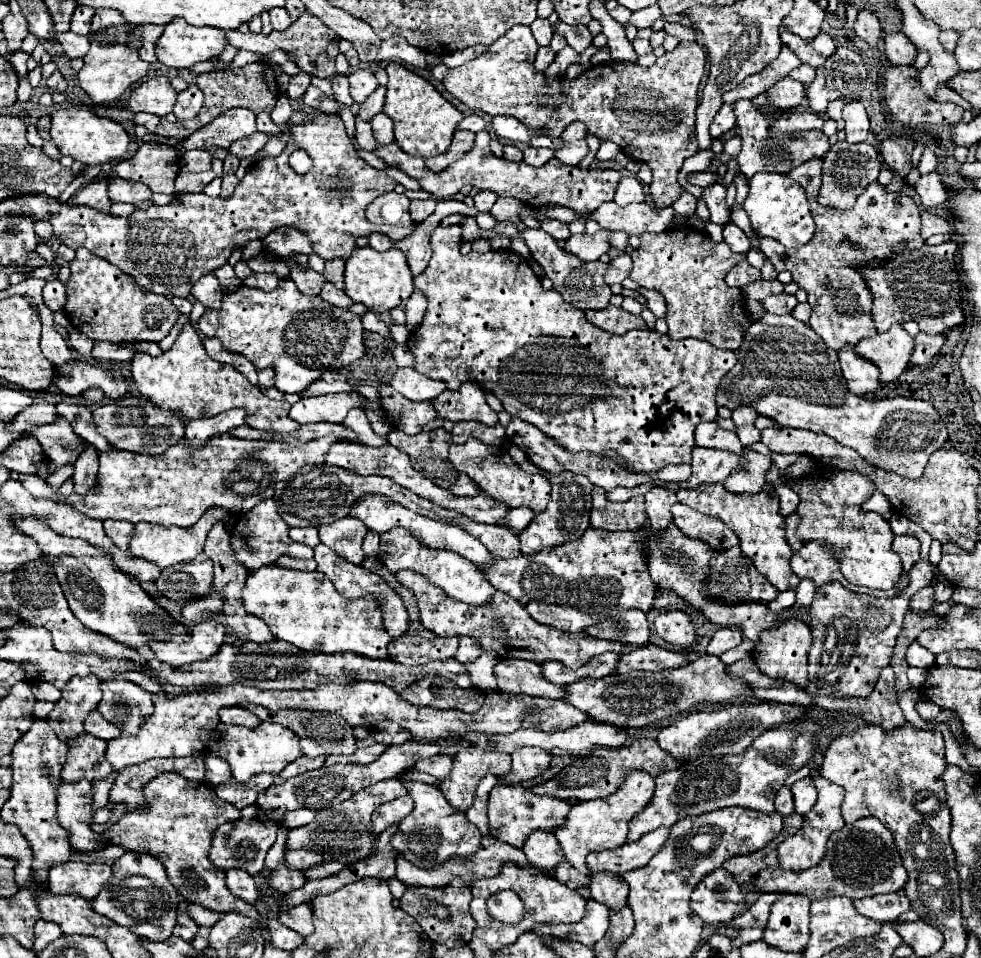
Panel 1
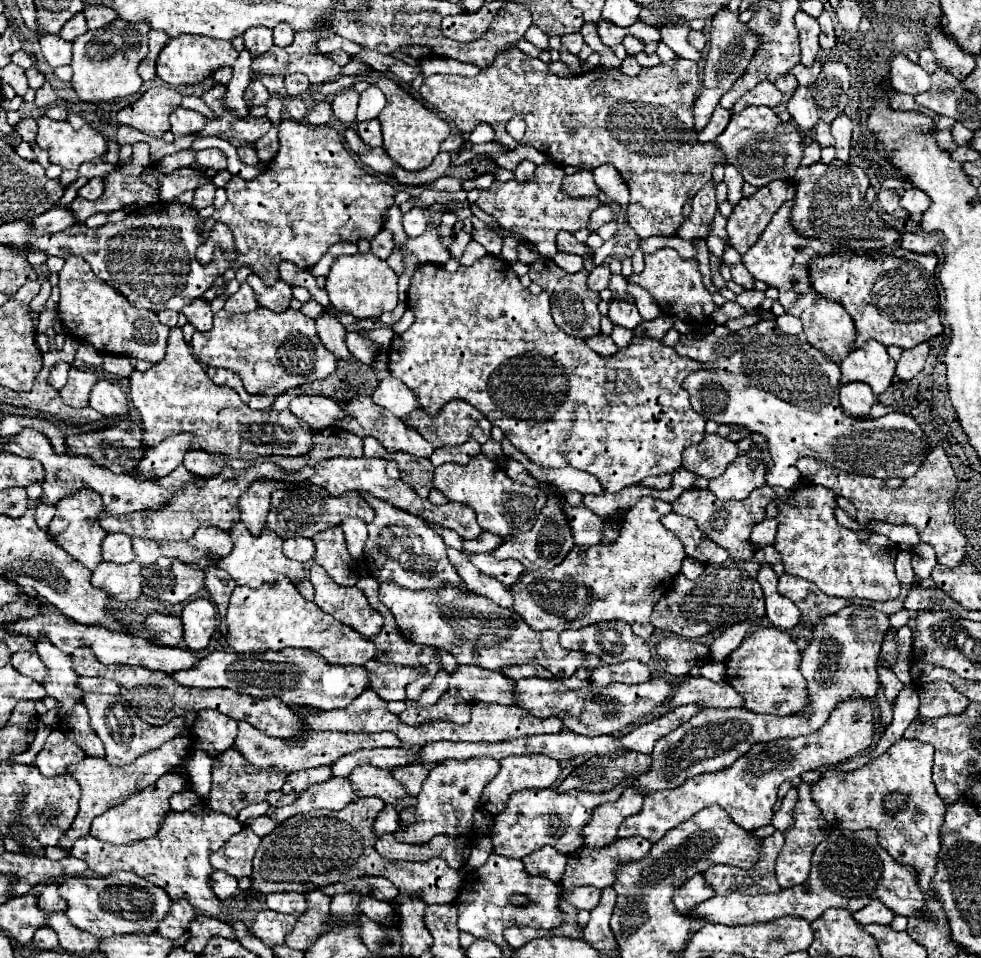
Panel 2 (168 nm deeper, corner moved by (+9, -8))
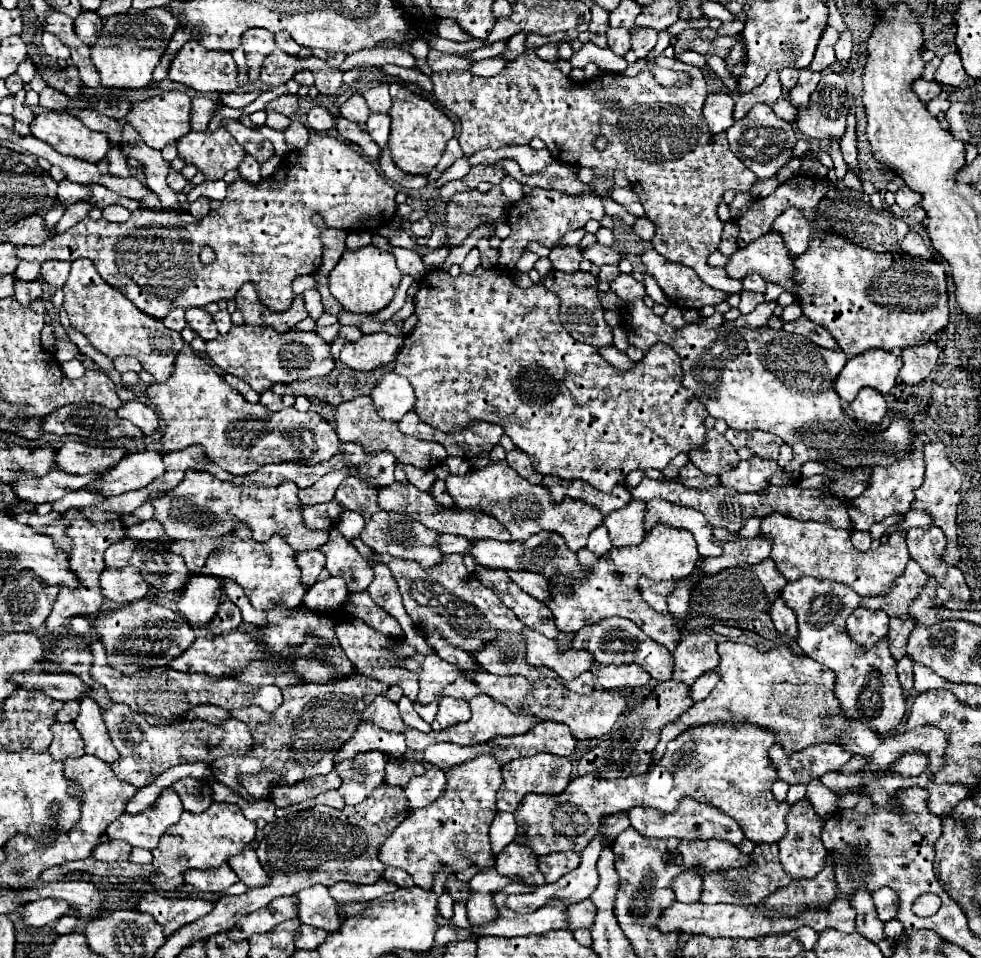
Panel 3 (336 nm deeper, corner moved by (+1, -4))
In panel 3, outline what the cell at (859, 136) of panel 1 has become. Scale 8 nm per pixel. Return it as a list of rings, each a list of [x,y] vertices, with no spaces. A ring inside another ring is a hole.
[[[848,114],[846,132],[840,138],[840,148],[842,148],[846,164],[850,168],[854,168],[856,166],[856,120],[854,120],[854,114]]]

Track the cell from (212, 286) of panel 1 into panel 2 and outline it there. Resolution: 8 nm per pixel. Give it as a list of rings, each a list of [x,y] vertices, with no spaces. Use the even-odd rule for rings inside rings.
[[[198,298],[196,302],[190,302],[182,314],[188,318],[188,322],[198,330],[198,332],[204,332],[204,330],[210,330],[212,328],[212,310],[210,310],[210,304],[202,298]]]

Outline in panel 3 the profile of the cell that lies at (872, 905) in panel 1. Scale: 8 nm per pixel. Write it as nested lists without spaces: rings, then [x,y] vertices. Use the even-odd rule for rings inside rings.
[[[880,888],[872,894],[874,898],[874,906],[876,906],[876,912],[878,912],[878,918],[882,922],[888,922],[892,918],[896,918],[896,912],[898,912],[898,896],[890,890],[890,888]]]

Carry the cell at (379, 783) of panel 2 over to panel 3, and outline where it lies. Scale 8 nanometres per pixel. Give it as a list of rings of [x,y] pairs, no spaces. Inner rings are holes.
[[[362,752],[360,760],[342,760],[336,764],[336,770],[340,772],[342,786],[338,792],[344,796],[346,804],[362,802],[378,784],[384,782],[384,766],[386,756],[382,752]]]

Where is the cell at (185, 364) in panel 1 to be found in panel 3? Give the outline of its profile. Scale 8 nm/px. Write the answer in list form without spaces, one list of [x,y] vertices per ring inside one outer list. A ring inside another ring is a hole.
[[[188,342],[178,352],[174,372],[170,374],[170,378],[166,382],[150,384],[146,388],[146,396],[148,402],[154,406],[154,410],[158,412],[160,420],[164,422],[164,432],[160,438],[160,446],[164,448],[164,452],[176,452],[196,444],[204,448],[206,456],[212,462],[216,462],[222,470],[230,474],[248,474],[262,464],[286,462],[286,460],[318,464],[320,460],[332,458],[340,446],[340,440],[332,424],[328,424],[316,412],[298,412],[294,406],[284,408],[280,412],[270,412],[262,404],[250,404],[248,400],[244,400],[244,396],[240,396],[240,392],[230,388],[230,384],[226,384],[226,380],[220,374],[216,374],[214,368],[202,356],[198,356]]]

